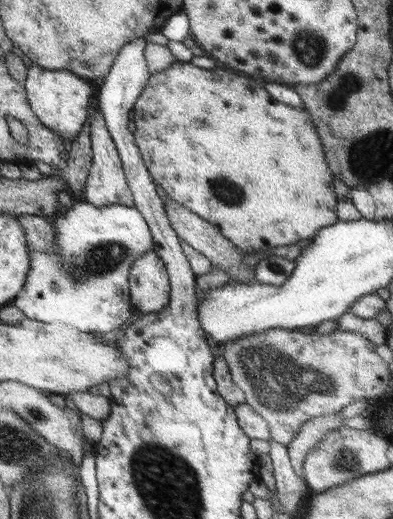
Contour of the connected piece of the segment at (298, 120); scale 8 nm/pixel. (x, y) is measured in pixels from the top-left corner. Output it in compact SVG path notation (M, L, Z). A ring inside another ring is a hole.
M176 61L166 70L155 72L149 77L149 81L133 105L131 119L137 128L133 133L135 142L139 146L141 157L153 181L157 181L173 201L187 206L193 210L193 213L216 226L243 254L266 253L266 250L271 248L308 241L316 236L321 228L337 222L337 211L335 211L337 195L333 189L333 177L331 177L331 171L325 163L324 147L321 147L321 139L315 131L316 125L313 123L311 115L304 109L295 109L293 106L277 101L265 87L255 82L255 79L218 67L210 70L201 69L201 67L195 67L191 62Z

